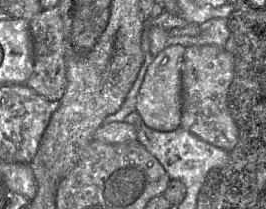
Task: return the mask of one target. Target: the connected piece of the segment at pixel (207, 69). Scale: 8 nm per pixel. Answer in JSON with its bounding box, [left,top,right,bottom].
[181,45,239,152]

